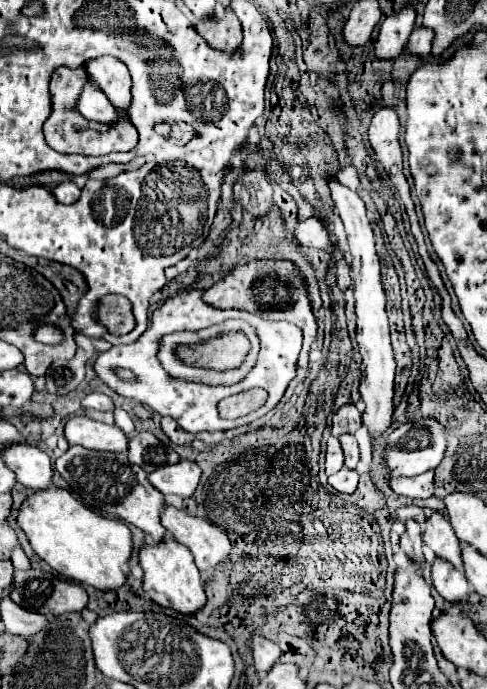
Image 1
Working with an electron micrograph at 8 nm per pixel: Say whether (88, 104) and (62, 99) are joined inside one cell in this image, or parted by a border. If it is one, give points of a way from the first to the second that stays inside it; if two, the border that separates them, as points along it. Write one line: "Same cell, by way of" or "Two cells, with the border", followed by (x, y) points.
Two cells, with the border (75, 99), (77, 101), (75, 103), (77, 113), (87, 119), (87, 121), (102, 122), (112, 126), (116, 122), (124, 120)

